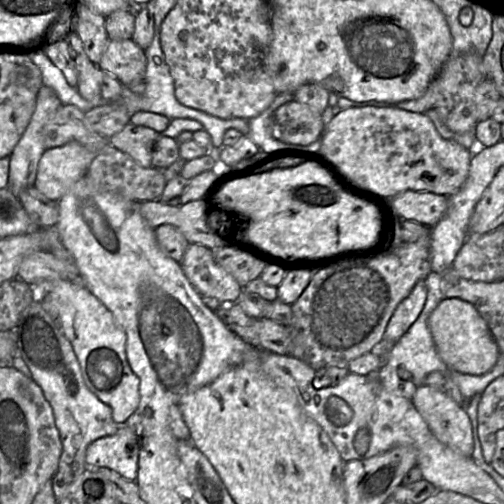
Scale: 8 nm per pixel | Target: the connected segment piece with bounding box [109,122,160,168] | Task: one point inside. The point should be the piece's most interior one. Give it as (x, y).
(136, 141)

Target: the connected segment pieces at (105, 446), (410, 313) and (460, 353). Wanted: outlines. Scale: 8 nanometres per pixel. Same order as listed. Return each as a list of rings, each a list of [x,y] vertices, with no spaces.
[[[120,426],[115,434],[88,446],[86,462],[89,468],[108,468],[126,480],[136,481],[141,439],[132,426]]]
[[[420,280],[410,294],[394,310],[376,351],[380,354],[389,349],[407,332],[421,313],[427,297],[425,280]]]
[[[444,298],[430,314],[428,327],[440,358],[450,370],[482,375],[495,366],[500,350],[487,323],[472,304],[459,298]]]

